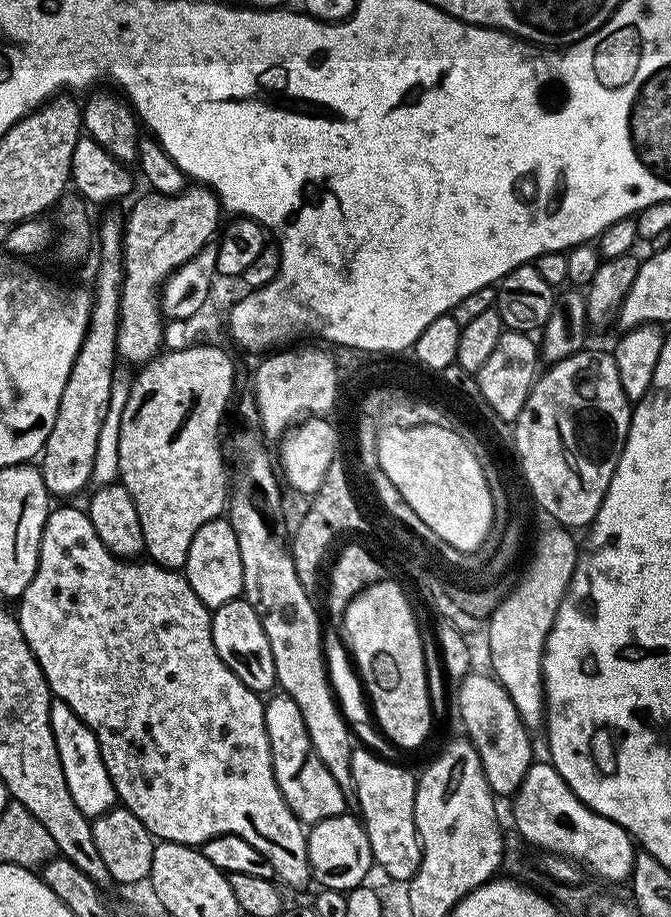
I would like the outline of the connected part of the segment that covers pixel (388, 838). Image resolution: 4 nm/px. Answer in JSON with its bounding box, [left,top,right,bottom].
[352,746,424,882]

